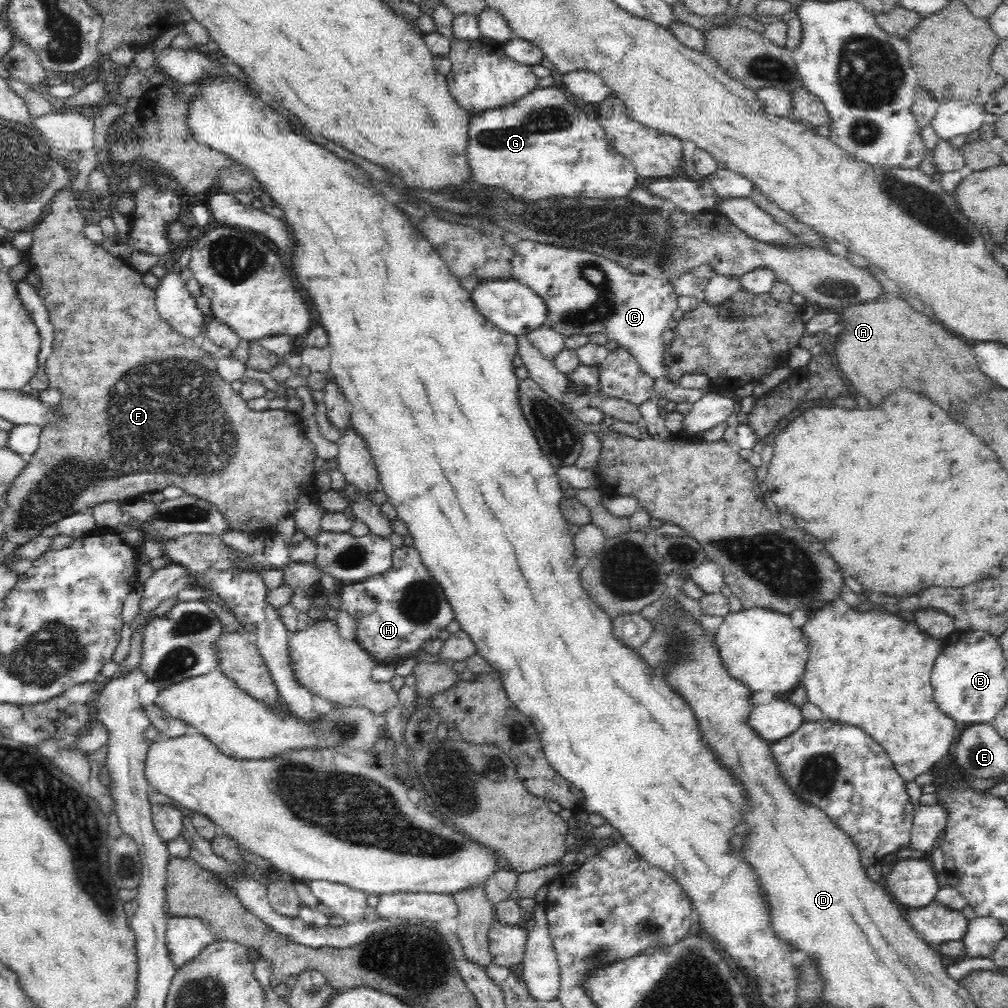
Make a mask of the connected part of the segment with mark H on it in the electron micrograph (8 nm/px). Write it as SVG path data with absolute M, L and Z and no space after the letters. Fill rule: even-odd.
M403 545L394 549L391 557L393 563L388 570L360 583L345 585L340 594L341 609L356 623L355 640L369 654L373 665L396 666L412 658L455 620L447 596L424 566L416 547Z

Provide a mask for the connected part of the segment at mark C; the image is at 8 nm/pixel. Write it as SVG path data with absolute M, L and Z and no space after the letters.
M514 240L516 256L512 271L516 280L528 285L548 305L547 326L564 337L596 332L631 350L640 367L653 379L664 377L663 332L677 309L677 294L666 276L630 272L618 263L591 252L580 252Z

